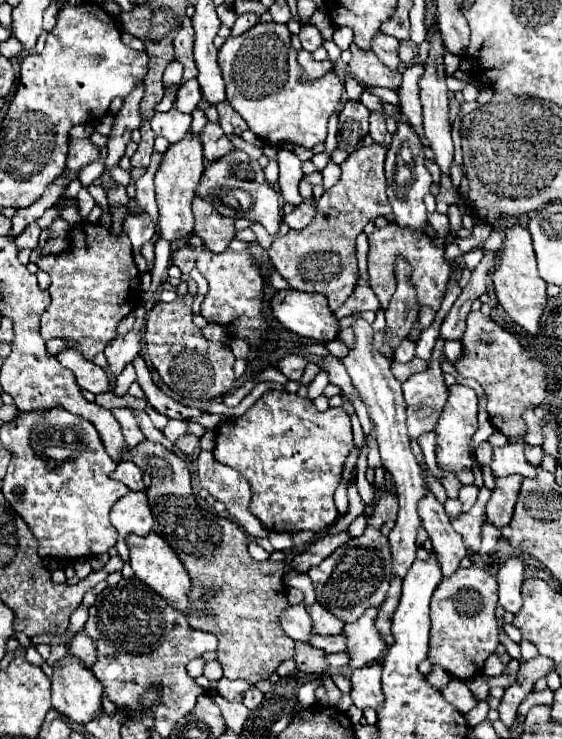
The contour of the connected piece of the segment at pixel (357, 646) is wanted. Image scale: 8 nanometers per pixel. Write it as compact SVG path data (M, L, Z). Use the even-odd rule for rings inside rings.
M372 606L366 610L356 622L344 626L344 634L348 638L350 652L350 668L362 668L382 656L386 650L386 642L374 626L374 618L378 616L378 608Z

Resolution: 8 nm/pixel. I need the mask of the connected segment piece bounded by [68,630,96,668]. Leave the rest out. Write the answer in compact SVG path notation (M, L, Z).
M82 630L72 638L72 646L68 652L80 658L88 668L96 662L96 646L94 642L90 642L90 638L86 638L86 634L82 634Z

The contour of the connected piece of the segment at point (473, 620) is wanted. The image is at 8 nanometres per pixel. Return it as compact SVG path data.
M458 568L450 578L442 580L432 596L430 618L430 652L428 660L432 664L440 664L450 676L460 680L468 680L476 676L486 658L498 646L498 624L494 616L494 608L498 602L498 584L496 578L478 568Z

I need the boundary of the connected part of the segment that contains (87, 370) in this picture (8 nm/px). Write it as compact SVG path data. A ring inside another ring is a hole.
M66 348L66 350L58 352L56 358L62 366L66 366L68 370L74 372L78 386L82 390L88 390L92 394L100 394L100 392L108 390L108 374L100 366L96 366L94 362L82 358L76 350Z

